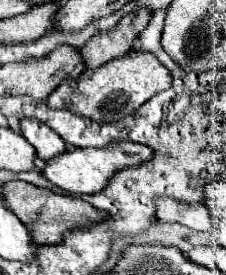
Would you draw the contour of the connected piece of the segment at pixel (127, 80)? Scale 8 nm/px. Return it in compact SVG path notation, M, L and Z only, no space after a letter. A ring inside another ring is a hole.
M130 51L124 57L112 59L110 63L98 67L96 71L82 71L76 79L66 79L50 97L48 107L66 109L76 115L84 115L98 123L112 123L124 119L146 103L156 93L168 89L172 83L168 69L152 55L142 51Z

